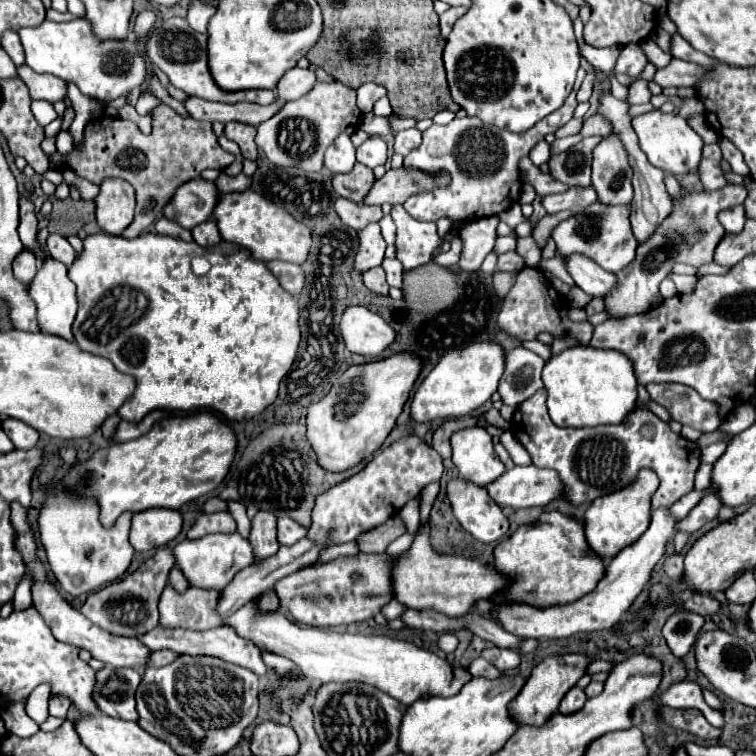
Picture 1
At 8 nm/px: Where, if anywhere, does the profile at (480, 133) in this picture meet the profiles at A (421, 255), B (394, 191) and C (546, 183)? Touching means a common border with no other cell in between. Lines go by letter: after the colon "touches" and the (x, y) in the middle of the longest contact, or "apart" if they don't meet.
A: touches (416, 217)
B: touches (428, 172)
C: touches (520, 161)

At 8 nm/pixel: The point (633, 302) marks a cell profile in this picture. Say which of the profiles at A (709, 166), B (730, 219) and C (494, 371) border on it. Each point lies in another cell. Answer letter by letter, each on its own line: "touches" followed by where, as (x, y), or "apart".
A: touches (716, 189)
B: touches (725, 209)
C: apart

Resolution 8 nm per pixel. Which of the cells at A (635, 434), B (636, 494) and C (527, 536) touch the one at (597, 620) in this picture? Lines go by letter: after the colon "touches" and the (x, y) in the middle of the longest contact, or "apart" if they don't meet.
A: touches (660, 508)
B: touches (636, 539)
C: touches (554, 605)

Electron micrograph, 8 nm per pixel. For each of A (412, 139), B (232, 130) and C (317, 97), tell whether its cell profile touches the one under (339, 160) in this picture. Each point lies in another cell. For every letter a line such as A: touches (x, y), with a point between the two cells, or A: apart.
A: apart
B: apart
C: touches (331, 144)

